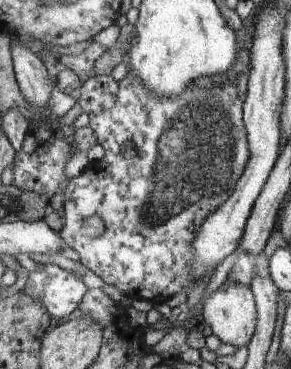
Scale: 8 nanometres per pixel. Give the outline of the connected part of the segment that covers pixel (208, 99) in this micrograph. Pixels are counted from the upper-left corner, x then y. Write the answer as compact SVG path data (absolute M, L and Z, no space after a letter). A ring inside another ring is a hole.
M129 73L119 83L116 105L108 109L108 111L89 114L89 126L96 131L99 145L105 151L104 158L90 163L82 175L78 175L78 177L74 177L69 181L68 188L64 192L65 205L62 213L65 218L65 226L60 233L65 240L65 244L78 253L80 262L101 278L104 283L118 288L132 300L142 299L154 304L157 301L167 301L173 295L182 291L187 292L192 287L192 275L190 275L190 263L188 261L191 260L196 235L203 228L204 221L207 221L207 218L211 217L212 213L216 213L216 209L224 205L230 199L232 193L235 193L236 185L239 184L240 177L243 177L244 169L247 168L248 159L251 157L244 118L244 105L245 101L242 101L240 95L238 95L238 85L234 78L232 82L228 82L225 85L222 83L214 84L210 89L194 85L192 89L184 91L180 97L172 97L171 100L170 97L160 97L160 95L154 95L150 89L144 89L144 83L140 81L140 77L134 77L132 73ZM76 213L88 213L90 216L104 219L106 225L104 235L94 237L94 239L86 237L82 230L83 217L78 217Z

